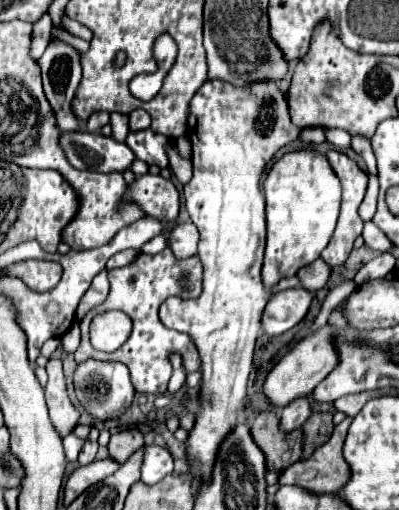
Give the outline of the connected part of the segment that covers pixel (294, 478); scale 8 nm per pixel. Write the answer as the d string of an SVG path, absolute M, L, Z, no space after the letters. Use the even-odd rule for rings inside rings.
M352 418L340 422L330 440L316 448L316 452L306 458L298 460L290 468L286 468L280 476L280 484L298 484L316 494L322 492L338 492L342 484L350 480L350 466L342 456L342 446L346 432L352 424Z

